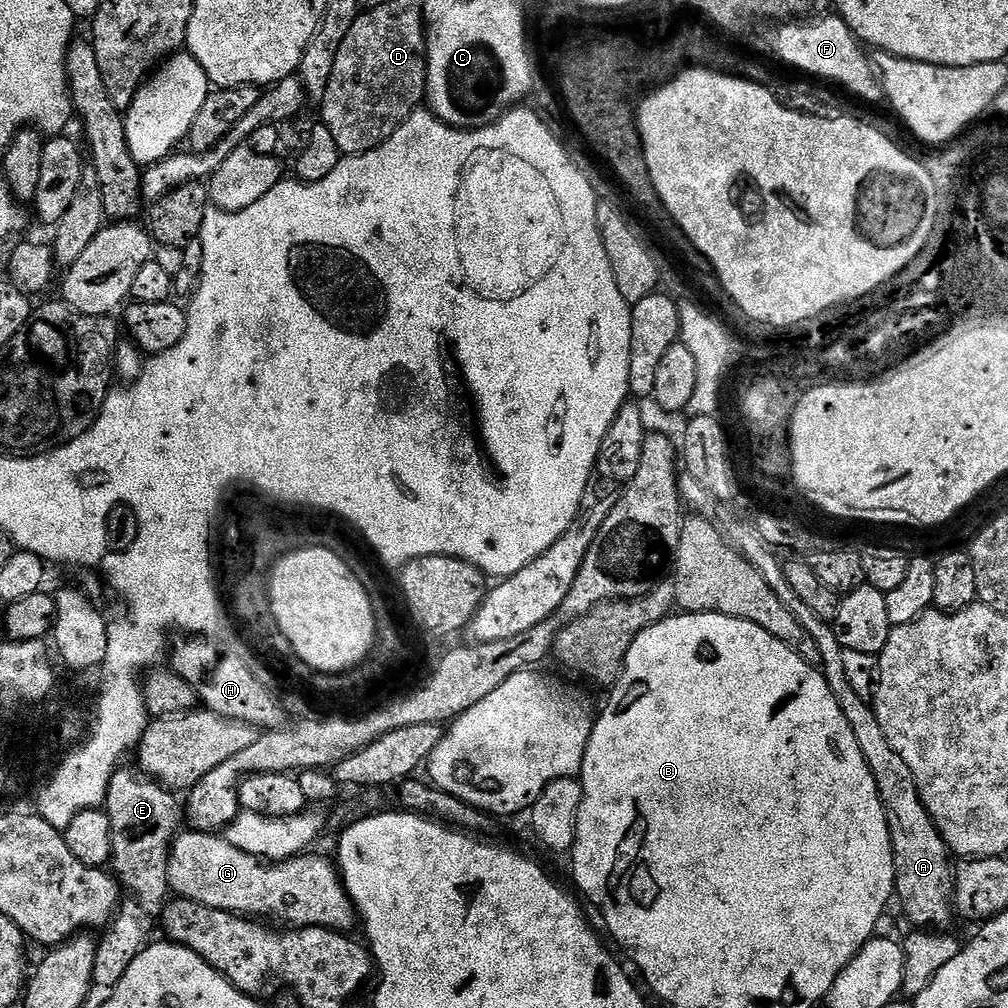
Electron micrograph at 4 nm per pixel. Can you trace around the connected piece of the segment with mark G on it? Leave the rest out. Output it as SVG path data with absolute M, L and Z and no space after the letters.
M184 830L172 841L172 853L168 859L168 887L181 900L193 900L214 910L234 912L245 918L264 918L273 916L285 920L288 926L305 928L331 928L334 932L347 933L348 928L357 927L358 913L352 905L344 881L340 878L337 865L331 859L305 854L295 860L265 862L230 846L227 838L211 832Z

